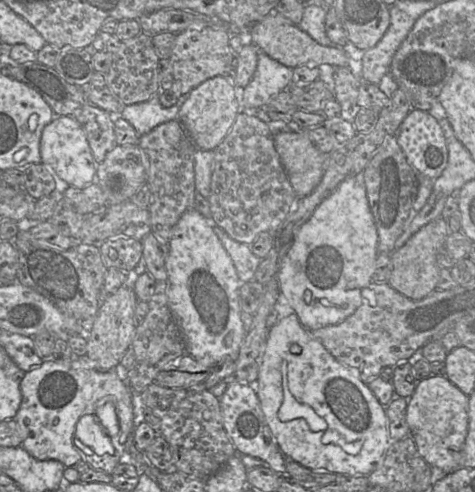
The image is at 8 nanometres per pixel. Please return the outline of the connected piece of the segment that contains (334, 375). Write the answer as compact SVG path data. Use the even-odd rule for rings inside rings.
M296 314L277 322L268 332L258 371L260 407L265 421L285 458L310 470L327 470L337 475L368 476L383 464L389 447L387 405L382 405L368 385L338 362L305 328ZM287 362L287 380L282 380L281 365Z

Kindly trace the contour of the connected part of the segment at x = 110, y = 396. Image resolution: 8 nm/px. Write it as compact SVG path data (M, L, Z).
M86 355L68 361L44 359L40 366L25 372L20 382L21 404L13 418L20 431L21 447L38 460L58 460L65 467L72 467L81 460L73 442L78 420L112 401L119 424L119 441L113 436L110 440L122 457L125 443L132 433L134 436L135 429L133 392L126 384L127 372L121 371L120 364L115 370L98 371Z

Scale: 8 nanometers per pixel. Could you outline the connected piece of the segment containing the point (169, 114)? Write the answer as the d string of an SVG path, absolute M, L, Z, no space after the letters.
M158 94L144 102L124 105L119 116L128 121L140 137L162 123L177 120L183 104L177 101L172 107L165 108L160 104Z

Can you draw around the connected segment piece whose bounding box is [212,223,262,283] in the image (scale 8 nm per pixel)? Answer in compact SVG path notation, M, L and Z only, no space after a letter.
M217 223L212 224L213 227L216 228L213 229L214 232L230 255L239 279L243 283L253 280L262 259L252 252L249 245L232 239Z

